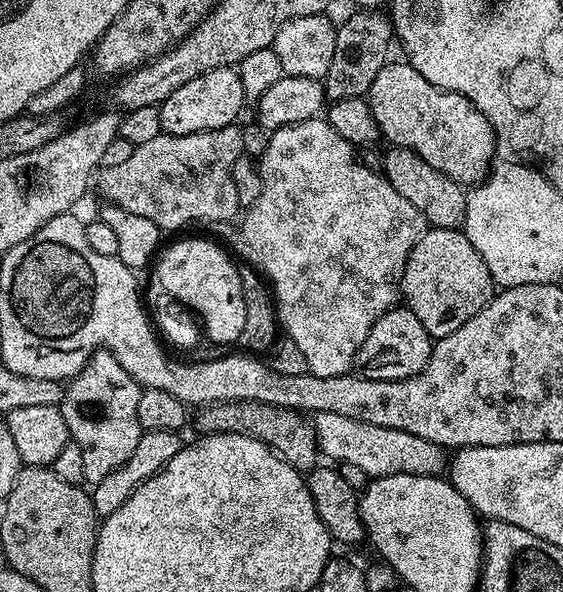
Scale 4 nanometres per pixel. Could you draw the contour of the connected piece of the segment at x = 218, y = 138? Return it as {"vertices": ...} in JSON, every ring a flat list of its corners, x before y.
{"vertices":[[236,124,218,130,206,130,198,134,185,136,165,136,161,134,151,142,135,145,126,162,119,166,110,166,99,173,101,201,130,210,130,214,139,214,150,218,154,226,161,230,184,228,192,224,224,224,241,215,242,205,238,190,234,190,232,167,237,156,245,155,242,146,242,134]]}

